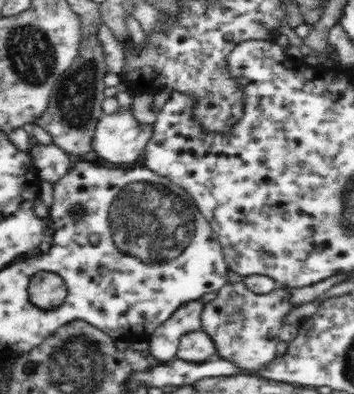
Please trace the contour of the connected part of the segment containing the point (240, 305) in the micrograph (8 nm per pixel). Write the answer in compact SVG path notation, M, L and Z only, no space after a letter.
M244 282L228 283L217 291L216 299L206 304L201 315L201 330L210 334L216 346L217 358L224 358L236 367L254 373L276 359L279 329L285 315L294 307L287 288L274 289L258 295L248 290Z

